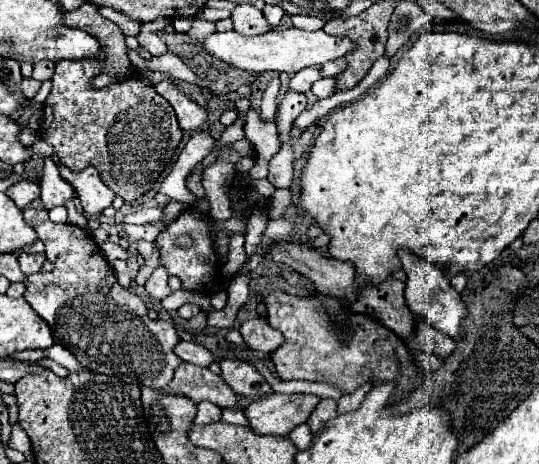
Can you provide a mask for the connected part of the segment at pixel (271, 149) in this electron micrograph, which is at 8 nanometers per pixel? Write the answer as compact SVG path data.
M249 108L247 112L247 122L245 122L245 138L251 140L251 144L255 146L257 158L255 158L255 166L249 172L249 176L253 180L257 178L267 178L267 164L269 160L279 152L281 144L277 138L277 128L275 124L265 124L259 118L259 112L255 108Z

